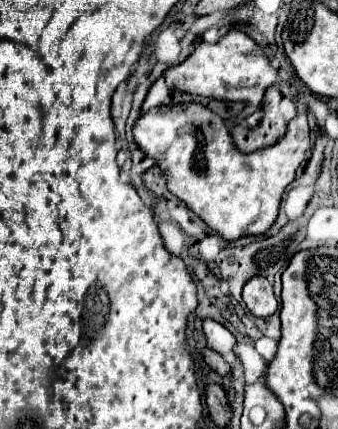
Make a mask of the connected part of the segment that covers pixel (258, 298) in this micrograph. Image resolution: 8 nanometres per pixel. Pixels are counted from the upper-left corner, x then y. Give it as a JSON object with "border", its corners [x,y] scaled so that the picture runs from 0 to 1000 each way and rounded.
{"border":[[[749,646],[719,669],[719,702],[754,739],[802,739],[820,725],[808,664],[784,646]]]}

